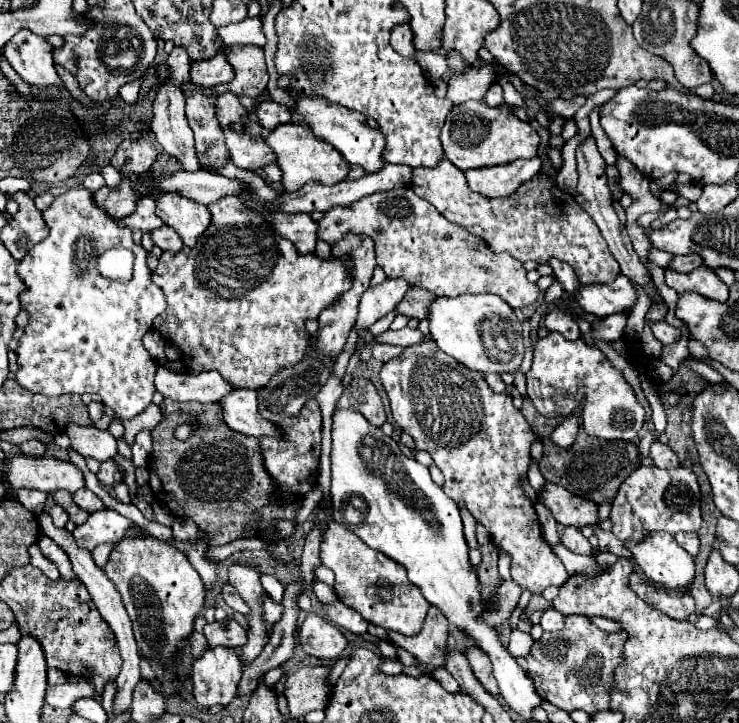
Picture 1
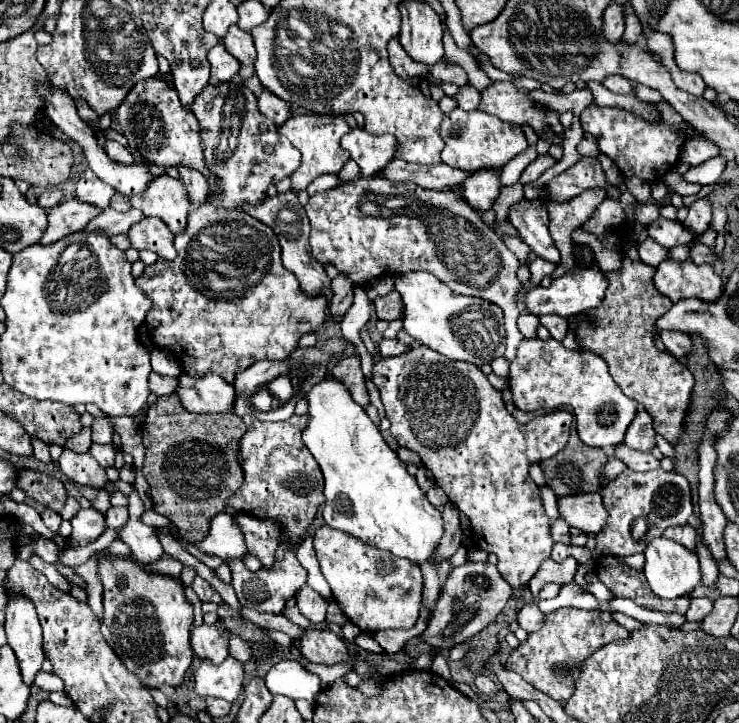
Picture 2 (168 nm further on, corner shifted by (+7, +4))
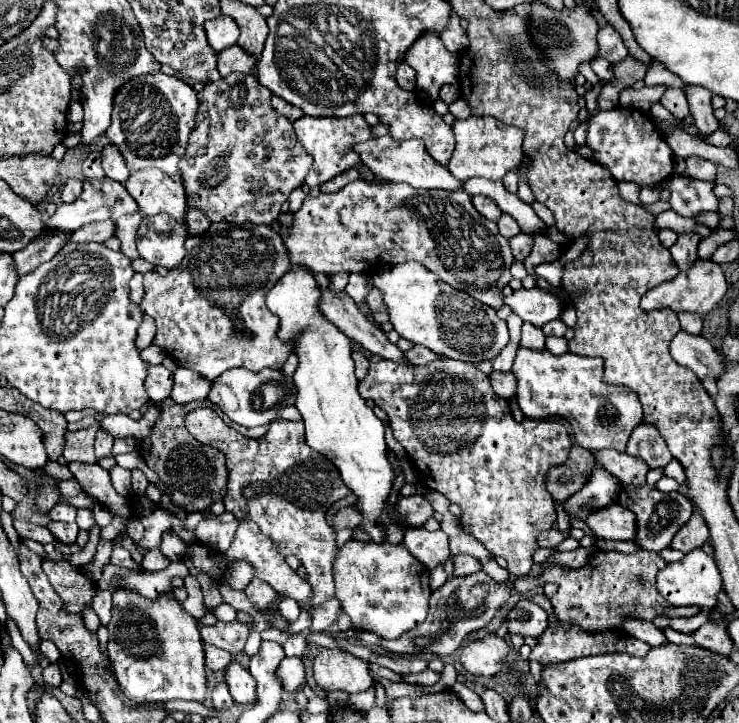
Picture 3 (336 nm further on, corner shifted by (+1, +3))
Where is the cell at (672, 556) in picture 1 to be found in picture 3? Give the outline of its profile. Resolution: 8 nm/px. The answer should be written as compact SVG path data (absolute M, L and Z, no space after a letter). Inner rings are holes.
M703 549L689 551L681 561L667 563L657 575L657 591L675 607L679 605L697 605L697 607L715 607L715 595L723 589L723 581L713 557L709 557Z

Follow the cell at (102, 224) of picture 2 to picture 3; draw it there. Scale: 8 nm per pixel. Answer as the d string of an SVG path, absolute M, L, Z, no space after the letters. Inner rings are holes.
M109 219L103 221L103 223L89 223L87 227L81 227L79 231L75 231L71 235L69 241L75 241L75 243L83 243L83 241L97 241L97 243L103 243L107 241L109 237L115 235L115 223L111 223Z

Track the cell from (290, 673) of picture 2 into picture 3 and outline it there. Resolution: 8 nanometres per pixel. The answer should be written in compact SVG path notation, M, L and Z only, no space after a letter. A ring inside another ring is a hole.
M285 657L279 665L277 677L281 681L281 687L287 695L297 693L305 685L305 667L299 657Z

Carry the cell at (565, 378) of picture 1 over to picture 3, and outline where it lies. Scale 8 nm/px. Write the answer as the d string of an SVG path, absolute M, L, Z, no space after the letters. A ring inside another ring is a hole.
M521 347L513 363L513 375L517 377L517 403L521 411L535 419L549 415L567 417L573 425L575 441L589 451L625 451L631 431L643 421L641 403L633 391L603 383L603 359L599 357L553 355L547 349L533 351Z

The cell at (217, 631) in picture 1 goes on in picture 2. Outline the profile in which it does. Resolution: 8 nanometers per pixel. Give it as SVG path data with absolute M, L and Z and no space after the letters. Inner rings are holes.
M221 620L211 626L203 624L203 626L193 628L193 632L191 632L193 652L201 660L211 660L213 664L221 664L229 656L227 634L229 634L229 630L225 628L225 624Z

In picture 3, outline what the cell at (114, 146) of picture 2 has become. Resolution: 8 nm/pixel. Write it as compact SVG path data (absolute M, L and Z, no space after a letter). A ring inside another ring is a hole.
M107 145L107 147L103 147L101 155L103 155L103 171L105 171L105 175L119 181L119 183L125 183L127 177L129 177L129 169L127 169L125 159L119 153L119 149L115 145Z

